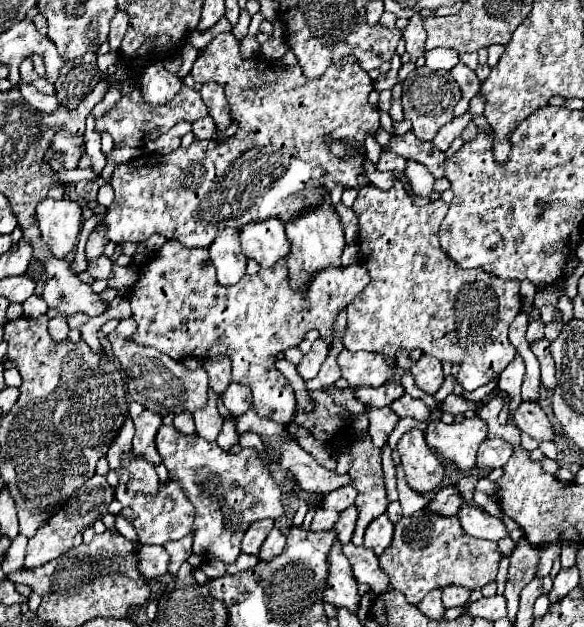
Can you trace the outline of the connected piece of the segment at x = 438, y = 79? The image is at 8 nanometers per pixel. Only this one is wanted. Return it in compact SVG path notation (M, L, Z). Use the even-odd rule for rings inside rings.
M421 66L411 72L403 82L403 112L405 120L413 124L413 134L423 142L433 140L439 128L453 120L453 108L461 100L461 90L445 70L431 70L429 66Z

